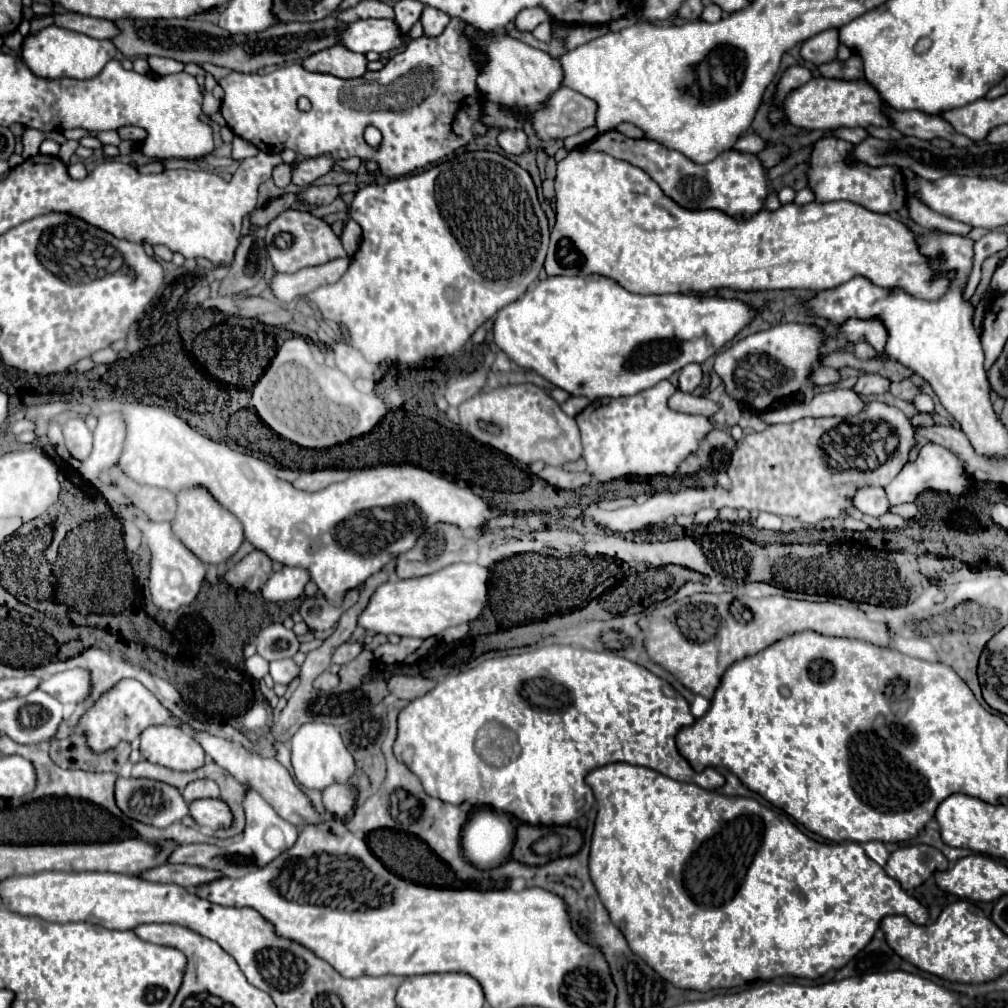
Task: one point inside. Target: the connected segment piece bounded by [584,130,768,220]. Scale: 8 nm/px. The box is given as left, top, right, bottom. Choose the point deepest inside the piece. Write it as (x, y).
(735, 183)

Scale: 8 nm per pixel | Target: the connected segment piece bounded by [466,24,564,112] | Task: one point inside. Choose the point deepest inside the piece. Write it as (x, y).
(517, 75)

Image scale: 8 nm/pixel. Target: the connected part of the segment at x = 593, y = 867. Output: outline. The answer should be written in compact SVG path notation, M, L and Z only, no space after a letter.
M624 762L608 764L592 770L586 776L586 784L594 790L594 798L598 804L598 816L596 816L592 848L590 848L590 878L614 926L622 930L624 938L628 940L630 950L640 958L644 958L648 966L652 966L664 980L672 982L676 988L708 992L716 988L736 988L750 982L768 982L778 976L798 976L798 978L816 980L830 970L844 968L860 950L864 950L864 946L872 940L884 916L902 914L920 926L926 924L928 920L928 910L922 904L918 904L916 898L910 898L902 890L902 886L884 872L882 866L870 860L860 844L816 842L808 838L802 830L798 830L798 826L794 826L788 816L762 806L754 798L722 796L718 792L704 790L696 784L672 780L656 770L644 768L644 766L632 766Z

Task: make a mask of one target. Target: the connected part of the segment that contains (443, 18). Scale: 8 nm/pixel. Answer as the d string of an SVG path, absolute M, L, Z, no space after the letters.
M426 6L424 12L422 12L420 22L424 26L424 34L426 36L438 36L446 28L446 24L450 22L450 16L444 14L442 10L436 10L432 6Z

